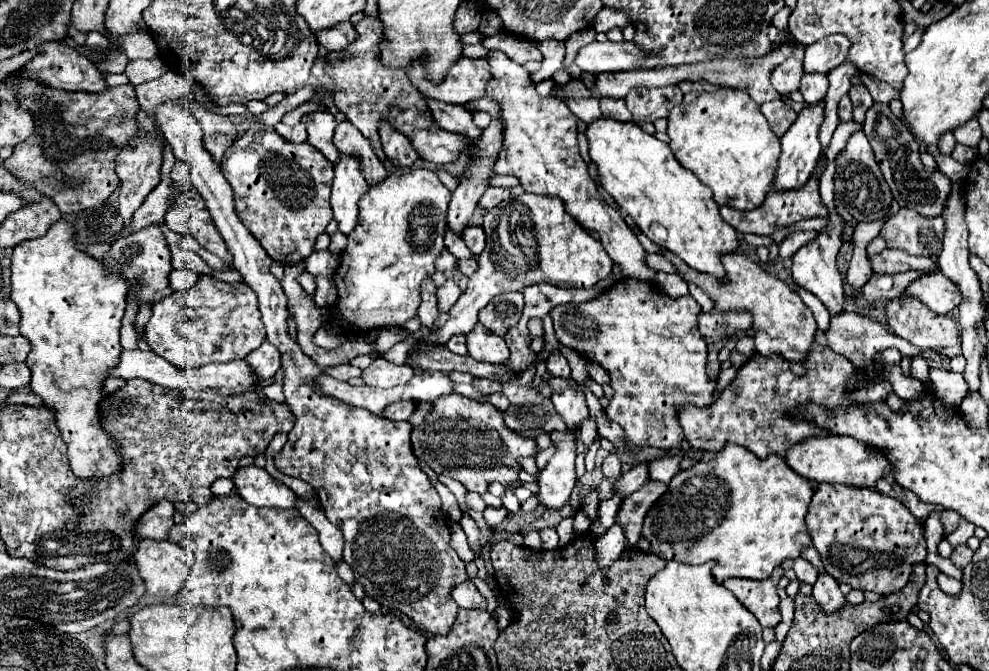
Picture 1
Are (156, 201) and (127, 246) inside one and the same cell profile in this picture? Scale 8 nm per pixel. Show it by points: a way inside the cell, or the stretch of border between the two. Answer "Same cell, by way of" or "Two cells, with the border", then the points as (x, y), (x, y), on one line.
Two cells, with the border (129, 234), (135, 233), (136, 231), (140, 231), (140, 229), (144, 229), (144, 227), (147, 227), (152, 223), (162, 224)

